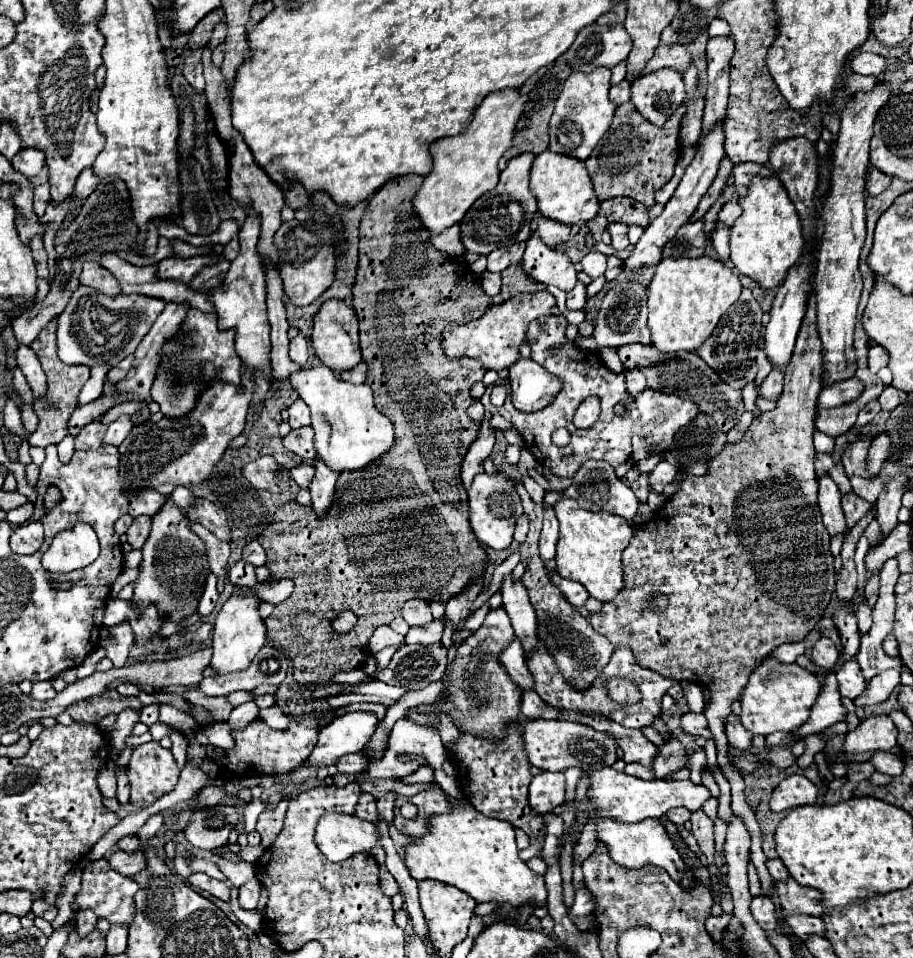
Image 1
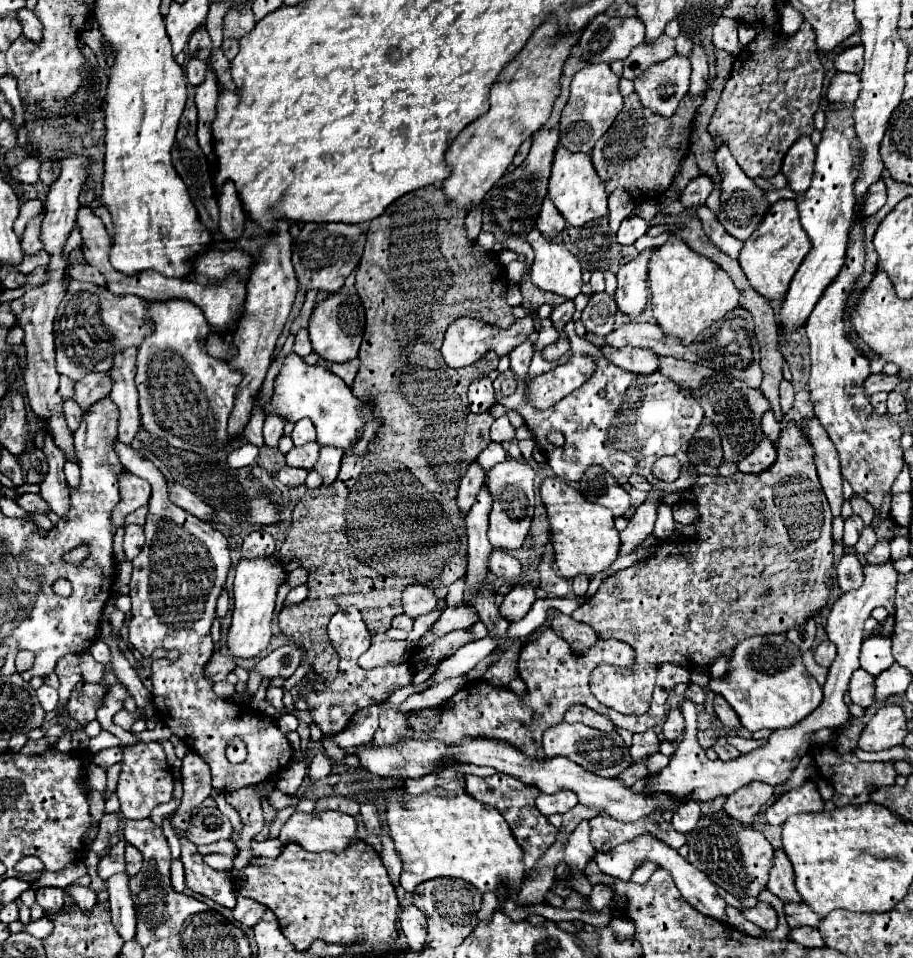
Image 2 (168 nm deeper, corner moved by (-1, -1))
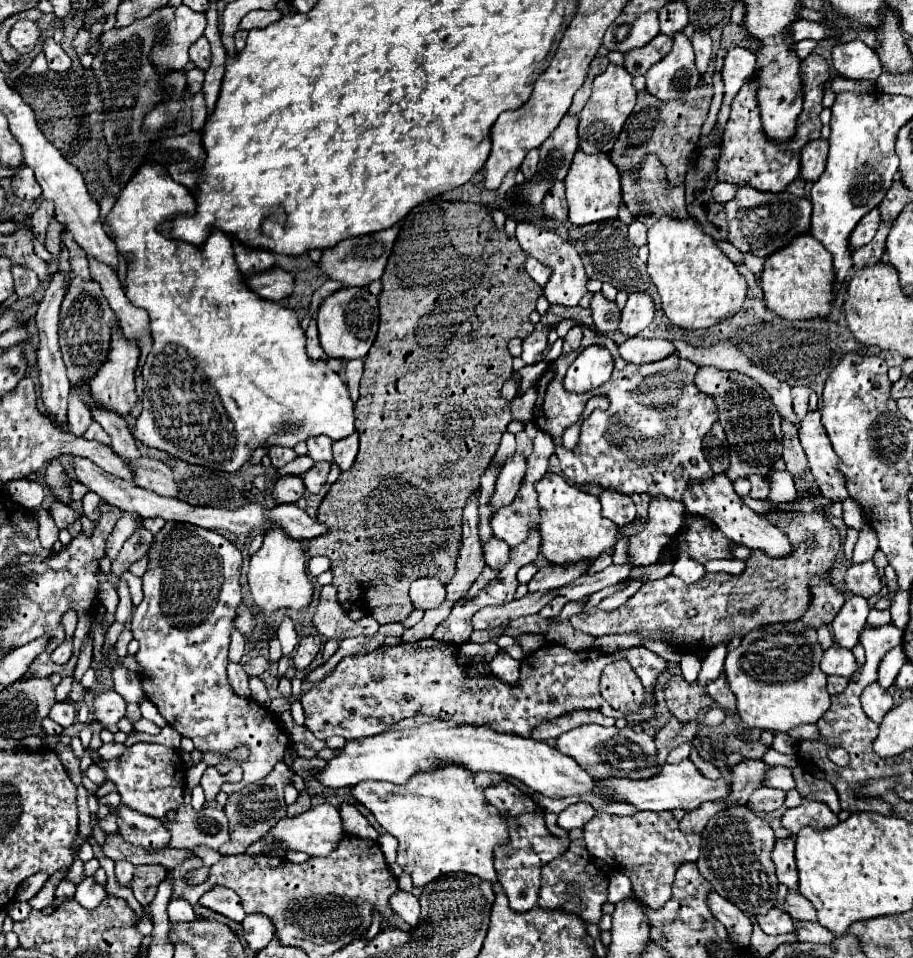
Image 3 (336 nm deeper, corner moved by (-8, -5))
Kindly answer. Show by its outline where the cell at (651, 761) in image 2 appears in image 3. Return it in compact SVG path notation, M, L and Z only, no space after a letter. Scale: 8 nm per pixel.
M682 744L682 746L674 748L674 750L668 754L666 762L668 762L668 764L680 764L682 760L686 760L686 758L690 756L690 750L692 750L690 744Z

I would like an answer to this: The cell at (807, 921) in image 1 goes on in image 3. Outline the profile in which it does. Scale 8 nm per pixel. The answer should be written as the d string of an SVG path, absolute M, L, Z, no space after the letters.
M788 890L786 898L784 898L784 910L794 918L794 920L816 920L816 910L814 906L804 900L796 890Z

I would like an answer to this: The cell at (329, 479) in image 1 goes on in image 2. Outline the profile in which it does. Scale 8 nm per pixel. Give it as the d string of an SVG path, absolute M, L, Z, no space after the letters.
M323 446L321 448L317 466L313 470L323 478L323 484L325 486L329 486L331 482L335 482L335 478L339 474L341 458L343 458L343 452L339 448L333 448L333 446Z

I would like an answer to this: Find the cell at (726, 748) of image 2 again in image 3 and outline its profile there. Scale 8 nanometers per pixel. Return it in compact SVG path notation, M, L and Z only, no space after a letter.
M744 760L740 764L731 767L732 794L728 798L728 804L746 804L748 796L764 784L764 774L770 770L768 764L762 760Z

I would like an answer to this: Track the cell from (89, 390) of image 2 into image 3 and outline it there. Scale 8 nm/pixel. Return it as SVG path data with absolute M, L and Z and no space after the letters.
M72 390L68 398L68 426L74 436L82 436L84 430L92 424L92 414L88 412L88 406L82 402L84 392Z

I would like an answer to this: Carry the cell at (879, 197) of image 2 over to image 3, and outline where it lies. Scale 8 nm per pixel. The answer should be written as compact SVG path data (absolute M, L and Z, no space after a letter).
M874 208L856 224L856 230L852 230L852 238L850 238L852 250L868 244L874 238L878 224L880 224L880 214L878 214L878 208Z

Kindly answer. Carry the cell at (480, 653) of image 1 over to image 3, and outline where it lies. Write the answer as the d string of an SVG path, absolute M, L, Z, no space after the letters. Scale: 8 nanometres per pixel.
M576 562L576 566L544 566L536 572L536 576L528 582L530 592L546 592L546 590L556 590L564 584L574 582L578 576L586 574L588 568L584 562Z

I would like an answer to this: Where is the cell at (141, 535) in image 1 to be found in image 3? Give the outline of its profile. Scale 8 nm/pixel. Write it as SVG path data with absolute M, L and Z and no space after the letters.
M138 528L138 530L124 542L120 554L118 554L116 560L112 562L112 574L114 574L116 578L120 578L120 576L130 568L132 562L140 560L140 558L148 552L152 540L154 540L154 536L152 536L146 528Z

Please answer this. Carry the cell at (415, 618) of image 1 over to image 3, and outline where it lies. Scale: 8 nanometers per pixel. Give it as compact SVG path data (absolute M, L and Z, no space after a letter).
M420 578L410 584L410 598L420 610L436 608L446 600L446 588L438 578Z

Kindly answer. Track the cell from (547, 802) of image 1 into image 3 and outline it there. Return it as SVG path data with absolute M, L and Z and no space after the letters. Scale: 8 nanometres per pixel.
M580 802L580 804L568 806L564 812L560 812L558 824L560 824L560 828L564 828L566 832L570 832L570 830L574 830L574 828L584 828L584 824L590 822L594 816L596 816L596 810L594 810L590 804Z

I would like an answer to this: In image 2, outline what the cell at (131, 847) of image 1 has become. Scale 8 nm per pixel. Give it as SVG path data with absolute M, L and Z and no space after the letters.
M127 844L127 848L125 848L125 862L127 862L127 874L135 876L141 870L141 866L143 866L143 856L141 856L141 852L135 846Z

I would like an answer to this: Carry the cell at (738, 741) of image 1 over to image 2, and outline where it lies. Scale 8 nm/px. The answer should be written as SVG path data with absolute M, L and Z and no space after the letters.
M719 694L715 698L715 712L717 712L717 718L719 718L719 722L723 726L727 726L731 730L739 730L741 728L741 722L737 722L737 714L733 714L733 708Z

